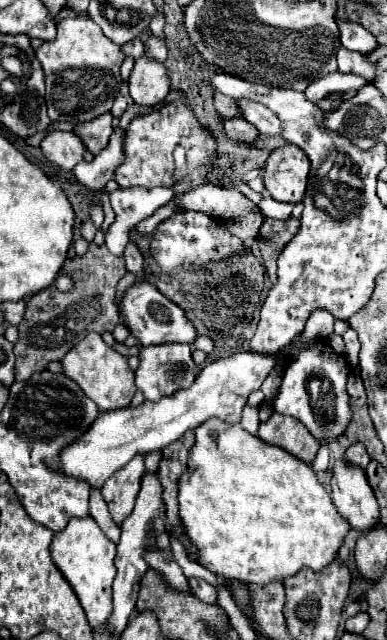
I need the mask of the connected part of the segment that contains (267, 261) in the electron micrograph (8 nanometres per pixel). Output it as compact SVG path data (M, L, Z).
M265 219L259 231L259 249L261 249L261 259L267 269L267 275L271 283L277 281L277 257L285 249L285 245L299 233L299 219Z

